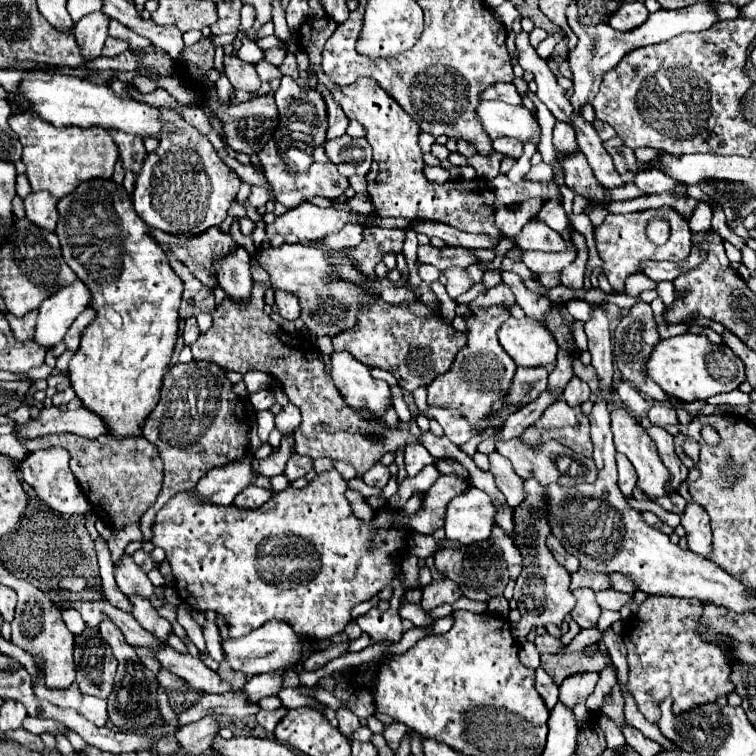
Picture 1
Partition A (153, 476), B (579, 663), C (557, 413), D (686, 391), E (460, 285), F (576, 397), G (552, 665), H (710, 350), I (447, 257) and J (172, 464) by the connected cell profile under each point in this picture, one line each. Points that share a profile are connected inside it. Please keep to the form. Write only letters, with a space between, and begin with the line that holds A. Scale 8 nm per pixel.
A
B G
C
D H
E
F
I
J

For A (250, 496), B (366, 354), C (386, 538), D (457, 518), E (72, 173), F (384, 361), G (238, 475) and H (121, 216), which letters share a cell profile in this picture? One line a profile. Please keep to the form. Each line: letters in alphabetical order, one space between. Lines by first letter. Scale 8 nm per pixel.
A
B F
C
D
E
G
H

